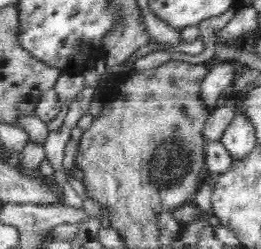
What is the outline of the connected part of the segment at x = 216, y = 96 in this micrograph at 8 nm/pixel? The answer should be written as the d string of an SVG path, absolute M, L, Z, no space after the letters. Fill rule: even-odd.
M231 60L212 63L208 75L204 78L200 88L200 97L202 97L204 105L208 107L208 111L218 106L218 100L224 95L224 88L233 84L234 63Z

